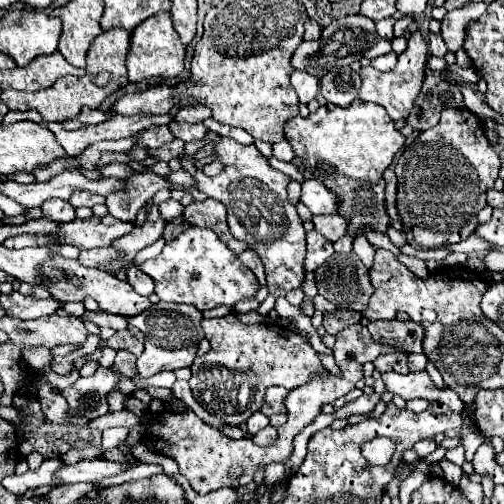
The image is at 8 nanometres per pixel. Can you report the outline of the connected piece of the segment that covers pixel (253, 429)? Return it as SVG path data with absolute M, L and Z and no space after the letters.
M255 412L255 414L245 422L249 434L257 434L257 432L259 432L261 428L265 428L267 424L269 424L269 418L267 418L265 414L261 414L261 412Z

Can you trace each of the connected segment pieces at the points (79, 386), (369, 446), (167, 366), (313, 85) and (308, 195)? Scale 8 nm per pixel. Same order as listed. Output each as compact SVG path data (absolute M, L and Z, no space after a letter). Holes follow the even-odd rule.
M99 368L89 378L79 378L69 388L65 388L61 394L65 396L69 404L69 414L81 416L87 420L93 420L97 416L103 416L109 412L107 404L107 392L117 382L117 372L109 368Z
M377 437L365 442L361 452L372 466L386 466L395 451L395 444L386 437Z
M159 302L155 306L143 310L141 314L129 318L127 322L145 334L145 352L137 358L139 374L135 376L135 380L145 380L163 370L173 372L173 370L191 366L197 356L199 342L205 338L201 320L203 320L203 312L197 310L195 306L167 304L167 302ZM167 346L173 346L173 348L167 348Z
M295 70L291 74L291 86L297 90L301 104L311 102L319 92L317 78L313 74L309 74L309 72L303 72L303 70Z
M309 178L301 184L301 202L311 210L313 216L337 212L337 198L319 180Z

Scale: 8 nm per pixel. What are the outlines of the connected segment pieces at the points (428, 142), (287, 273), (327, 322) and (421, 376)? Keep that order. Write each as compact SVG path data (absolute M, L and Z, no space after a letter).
M445 108L441 112L439 124L435 128L421 132L409 146L405 146L393 168L399 180L397 208L401 214L401 222L407 228L411 228L409 240L411 242L415 240L419 248L429 250L429 248L441 248L441 246L455 244L469 238L479 224L477 212L485 208L485 192L489 190L489 186L495 184L499 166L501 166L501 160L485 136L481 118L477 118L469 110Z
M219 138L213 156L223 164L217 176L205 176L193 158L181 158L181 168L193 176L195 188L199 192L227 206L227 222L231 234L239 240L245 240L249 248L255 250L263 260L269 294L285 296L289 290L299 288L305 278L305 230L295 206L291 206L287 200L287 184L291 178L271 168L255 144L245 146L233 138Z
M337 310L333 314L325 314L323 318L323 328L327 330L327 334L337 334L341 330L345 330L351 324L357 324L361 318L361 314L353 312L353 310Z
M385 372L383 382L391 394L401 396L403 400L425 398L429 402L447 404L453 412L463 412L463 408L465 408L465 404L459 400L455 390L451 390L451 388L437 390L427 372L409 372L405 376L397 374L397 372Z

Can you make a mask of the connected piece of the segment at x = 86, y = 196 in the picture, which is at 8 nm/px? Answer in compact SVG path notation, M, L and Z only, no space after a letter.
M73 192L69 202L71 202L75 208L79 208L79 206L89 206L89 208L93 208L95 204L103 204L105 198L103 198L103 196L89 194L89 192Z

